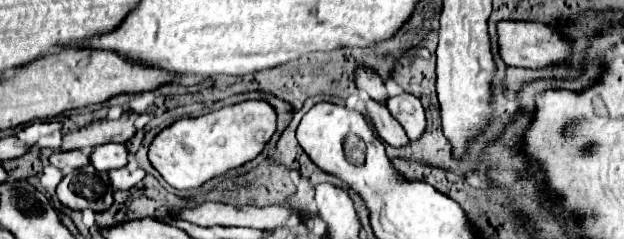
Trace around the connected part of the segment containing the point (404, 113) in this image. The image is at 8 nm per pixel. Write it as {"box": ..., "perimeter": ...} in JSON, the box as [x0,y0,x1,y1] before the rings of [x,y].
{"box":[386,93,426,139],"perimeter":[[[400,93],[400,95],[388,97],[386,107],[392,113],[392,117],[404,127],[410,139],[418,139],[424,133],[426,119],[424,119],[424,107],[420,99],[416,99],[410,93]]]}

